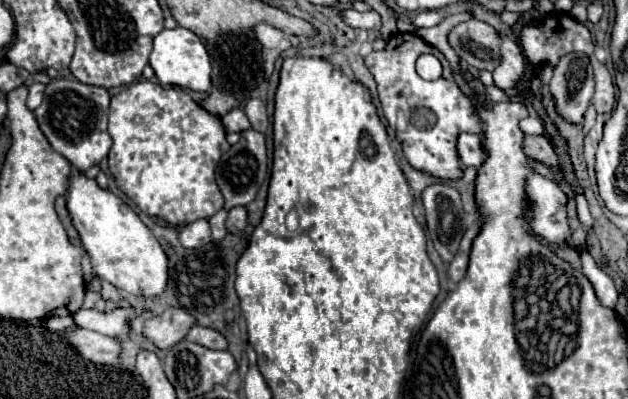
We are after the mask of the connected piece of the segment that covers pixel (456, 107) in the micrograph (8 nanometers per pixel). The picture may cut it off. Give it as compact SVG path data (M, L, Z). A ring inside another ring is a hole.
M395 34L387 42L385 50L371 52L369 56L365 56L365 66L377 82L379 102L389 126L395 128L399 110L403 110L403 114L409 116L407 132L397 132L397 140L401 142L403 154L409 160L409 164L415 170L421 170L445 182L461 180L463 164L457 154L457 136L461 132L481 134L483 122L479 120L473 104L457 88L445 56L433 46L429 46L425 40L421 40L417 34ZM421 54L433 54L441 60L443 76L439 80L427 82L415 72L415 62Z

